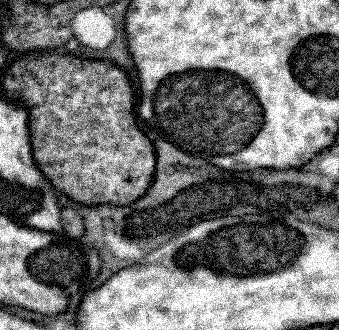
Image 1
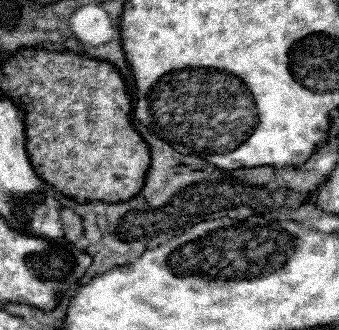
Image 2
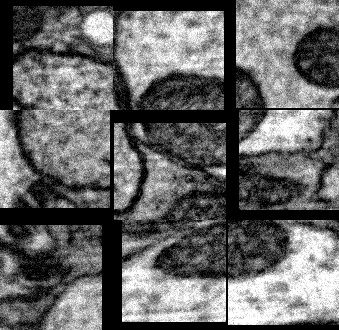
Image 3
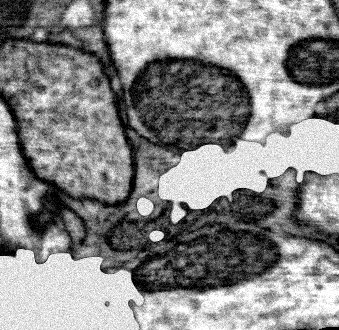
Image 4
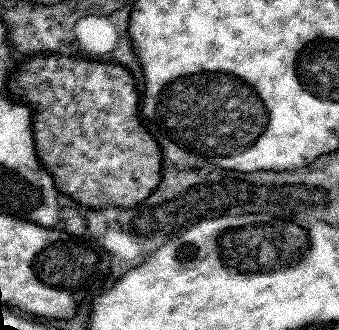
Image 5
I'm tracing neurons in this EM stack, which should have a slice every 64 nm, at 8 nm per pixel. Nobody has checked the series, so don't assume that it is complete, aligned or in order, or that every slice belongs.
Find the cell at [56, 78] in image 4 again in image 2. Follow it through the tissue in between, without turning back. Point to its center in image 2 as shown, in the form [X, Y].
[79, 135]

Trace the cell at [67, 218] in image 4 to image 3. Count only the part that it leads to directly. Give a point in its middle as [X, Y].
[62, 232]

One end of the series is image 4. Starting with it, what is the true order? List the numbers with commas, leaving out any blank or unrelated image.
4, 3, 2, 1, 5

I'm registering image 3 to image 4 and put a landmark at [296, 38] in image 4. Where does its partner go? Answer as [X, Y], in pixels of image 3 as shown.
[301, 29]

